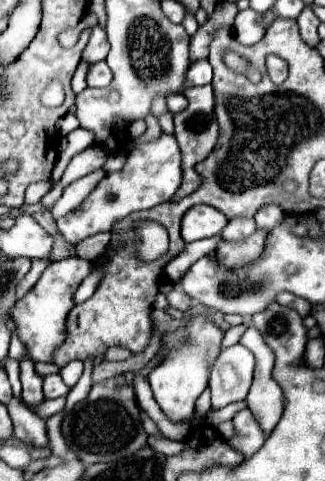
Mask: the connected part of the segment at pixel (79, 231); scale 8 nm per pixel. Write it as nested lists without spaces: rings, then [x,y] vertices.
[[[161,135],[153,143],[139,145],[133,149],[127,157],[127,163],[123,171],[105,175],[97,189],[81,203],[81,213],[69,213],[61,219],[57,219],[57,227],[65,241],[77,245],[79,241],[101,233],[111,231],[113,223],[127,217],[133,211],[151,209],[159,203],[171,201],[171,197],[177,193],[177,187],[181,185],[181,153],[177,147],[177,141],[173,135]]]

